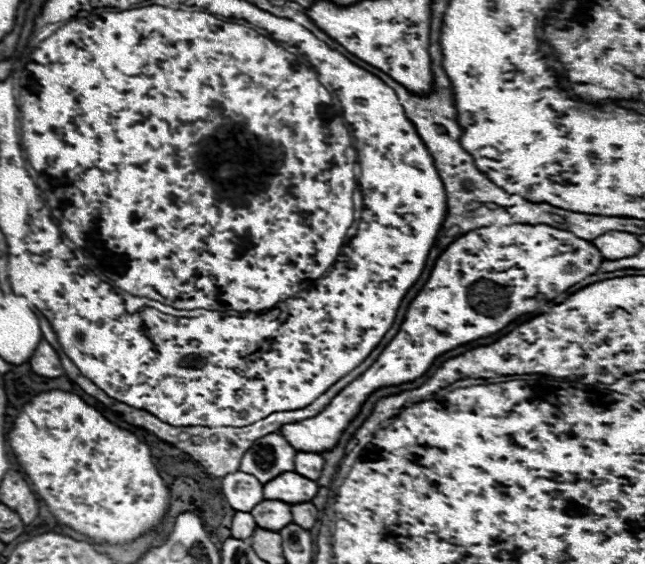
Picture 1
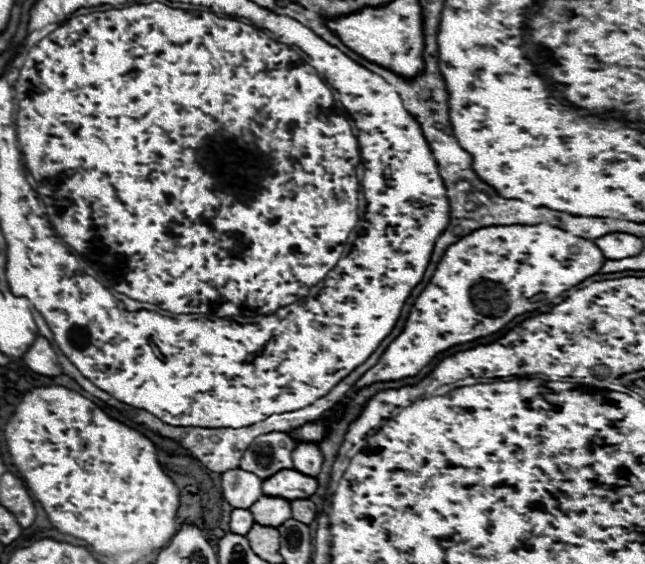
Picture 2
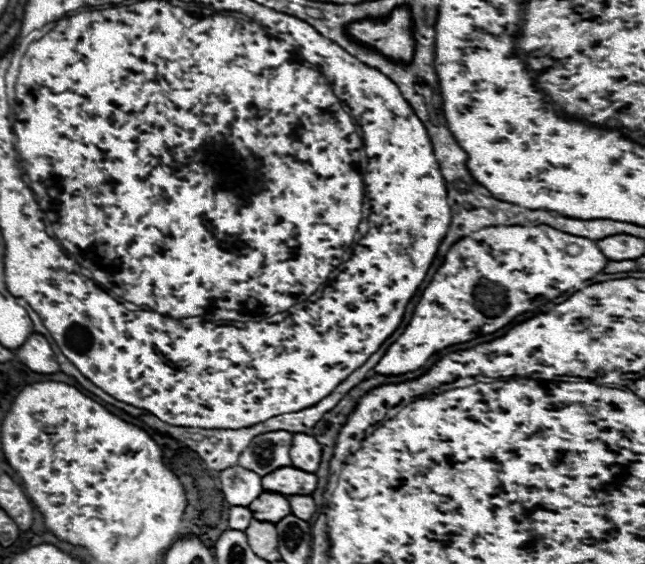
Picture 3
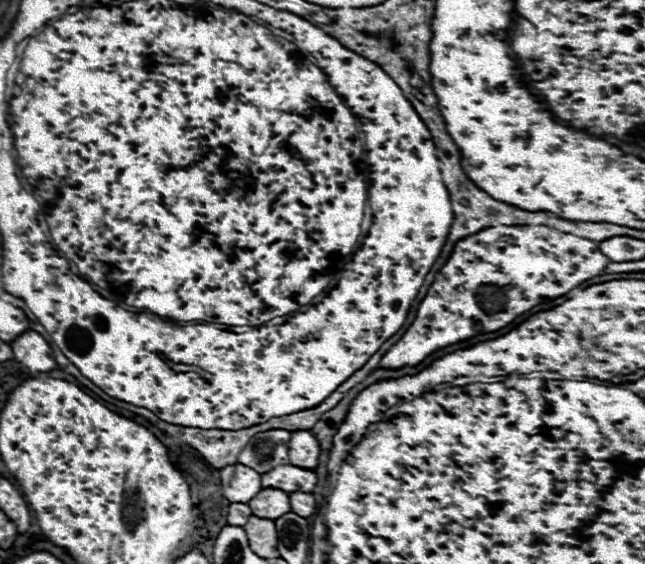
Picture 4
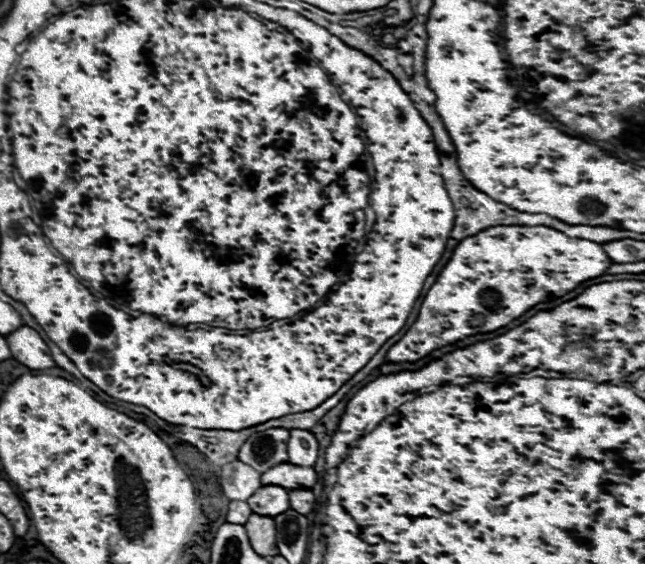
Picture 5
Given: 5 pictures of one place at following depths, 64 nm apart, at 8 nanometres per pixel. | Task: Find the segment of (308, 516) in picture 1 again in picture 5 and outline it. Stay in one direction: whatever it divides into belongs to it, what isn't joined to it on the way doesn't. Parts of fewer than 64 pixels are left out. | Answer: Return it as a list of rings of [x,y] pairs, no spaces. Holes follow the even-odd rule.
[[[288,490],[290,494],[290,508],[298,510],[298,514],[310,514],[314,508],[314,494],[312,490]]]

